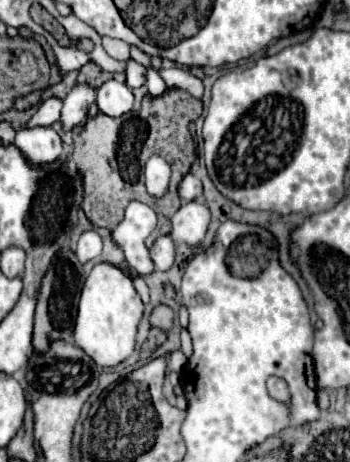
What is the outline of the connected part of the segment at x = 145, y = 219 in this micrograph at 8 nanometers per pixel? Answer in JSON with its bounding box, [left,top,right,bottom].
[110,202,156,276]

